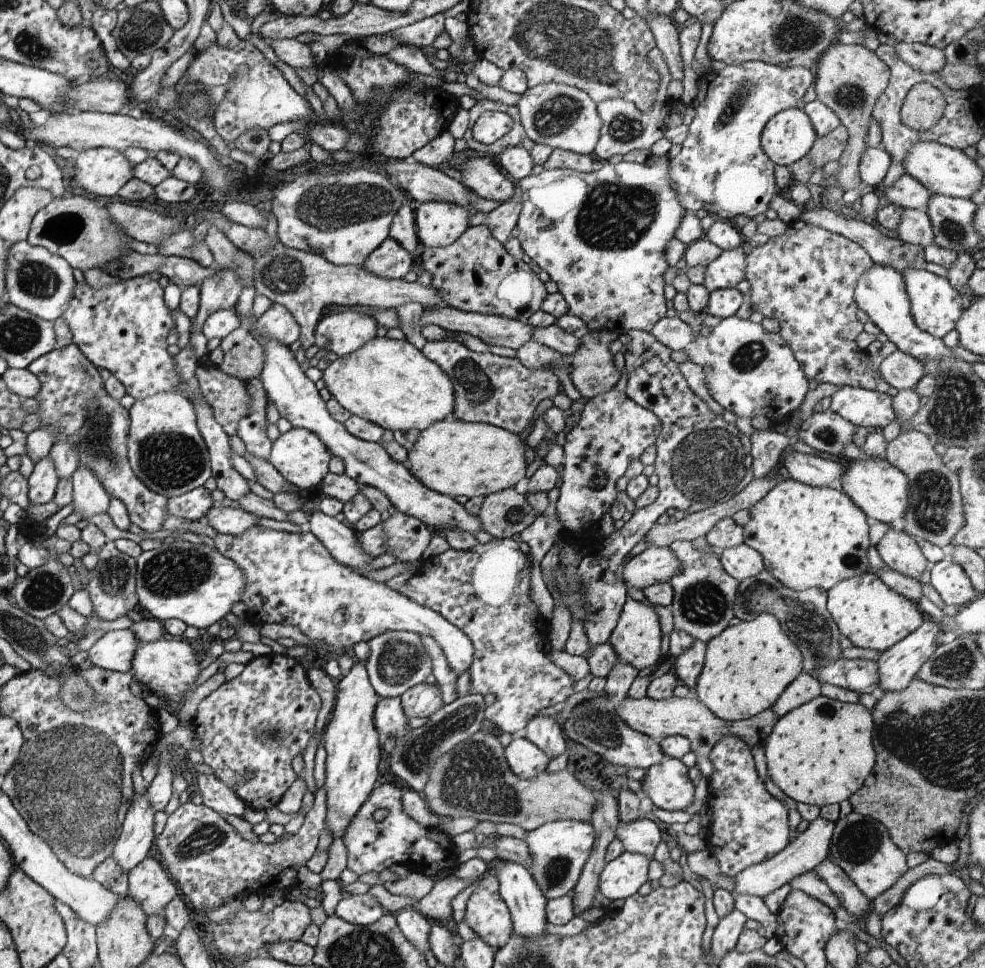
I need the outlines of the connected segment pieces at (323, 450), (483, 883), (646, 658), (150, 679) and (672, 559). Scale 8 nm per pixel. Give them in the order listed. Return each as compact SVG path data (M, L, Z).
M293 427L288 432L281 433L273 442L269 462L291 485L301 491L308 492L310 488L321 484L322 479L329 473L329 464L333 456L313 431Z
M493 872L481 878L478 891L470 896L463 917L479 938L496 950L513 935L512 917L499 893L499 885Z
M627 597L621 610L617 625L613 628L608 642L614 647L618 658L635 666L639 671L648 666L656 667L663 660L660 654L662 629L660 619L652 606Z
M166 635L160 640L139 644L134 653L131 668L139 684L148 686L148 690L155 692L157 696L169 694L185 696L185 692L194 686L194 682L198 680L198 674L202 670L194 648L186 640L172 637L170 640L166 640Z
M656 546L644 550L627 562L623 579L627 590L640 590L656 583L670 583L671 578L681 571L680 559L667 546Z

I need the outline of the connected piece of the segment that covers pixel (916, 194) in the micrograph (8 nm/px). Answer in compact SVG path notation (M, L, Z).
M903 174L891 186L886 187L884 196L888 203L895 203L904 209L927 205L930 192L913 176Z

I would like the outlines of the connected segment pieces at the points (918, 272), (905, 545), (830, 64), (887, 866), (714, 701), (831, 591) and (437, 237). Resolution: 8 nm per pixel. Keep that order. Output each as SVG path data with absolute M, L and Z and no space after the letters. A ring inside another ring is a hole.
M907 268L903 270L902 274L911 315L916 326L933 337L942 339L950 330L955 328L958 319L961 317L964 310L963 293L958 292L948 282L947 278L940 277L926 269Z
M890 525L876 548L882 560L892 570L918 580L928 564L920 545L899 525Z
M840 42L829 46L815 64L816 99L833 110L840 122L847 128L849 138L847 145L838 160L839 168L836 176L823 178L827 186L835 185L842 190L852 191L864 188L864 182L859 175L859 162L862 153L868 147L864 142L868 132L868 122L873 114L878 97L886 90L890 71L886 63L878 58L875 52L860 44L845 45Z
M854 811L836 821L829 854L829 859L841 866L871 901L887 891L909 869L906 855L891 839L888 828L872 817Z
M766 612L754 620L741 621L725 628L707 642L703 669L695 689L698 700L717 717L725 721L739 721L770 709L802 672L800 649L784 634L778 619Z
M872 572L847 578L830 587L827 590L827 609L840 632L854 646L881 653L912 634L927 617L918 604L886 586Z
M430 201L415 206L415 229L419 240L432 248L450 246L460 238L469 227L468 218L472 216L465 208L442 201Z

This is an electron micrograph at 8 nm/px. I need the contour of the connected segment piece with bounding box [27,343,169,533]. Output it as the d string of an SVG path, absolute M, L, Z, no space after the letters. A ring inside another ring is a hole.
M72 343L67 347L54 349L37 358L27 366L27 369L36 375L41 382L41 391L34 397L40 402L40 410L36 412L42 417L40 427L50 427L57 434L55 442L64 437L70 440L78 449L79 466L91 468L109 496L115 496L124 503L131 520L130 523L136 524L142 531L146 530L146 532L152 533L162 530L162 524L169 516L168 499L164 495L151 491L135 474L128 455L128 436L131 423L128 409L124 410L118 400L110 398L106 394L104 382L102 382L100 372L94 363L90 362L82 350Z

